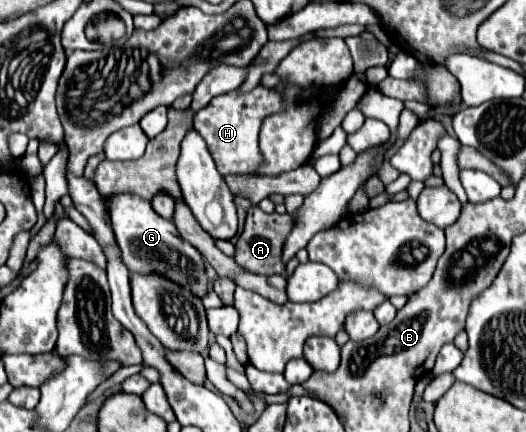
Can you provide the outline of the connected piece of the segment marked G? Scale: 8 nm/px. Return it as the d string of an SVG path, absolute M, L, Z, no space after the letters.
M131 193L111 195L109 213L111 213L111 221L113 221L113 233L115 233L117 245L121 249L121 259L131 273L165 275L167 279L173 279L179 287L193 291L193 295L197 295L199 299L203 299L207 295L209 281L205 275L203 255L191 243L187 243L179 237L173 221L159 217L151 209L149 201L141 199L139 195L131 195Z

